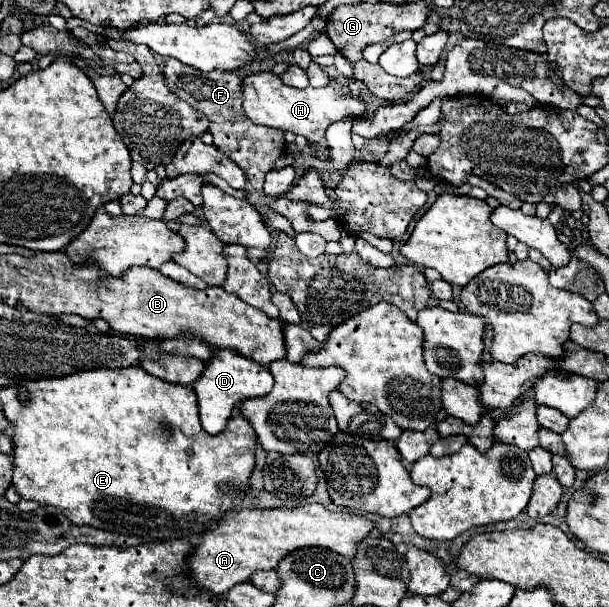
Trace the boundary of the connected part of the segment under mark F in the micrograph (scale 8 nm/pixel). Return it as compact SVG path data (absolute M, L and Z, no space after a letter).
M168 58L164 62L164 80L172 94L188 102L190 106L204 112L210 120L210 132L214 136L214 146L230 156L244 172L254 190L262 190L266 172L272 170L274 162L284 154L284 134L280 130L272 130L266 126L254 124L242 110L242 78L238 74L224 74L224 70L200 72L192 66L178 62L176 58Z

